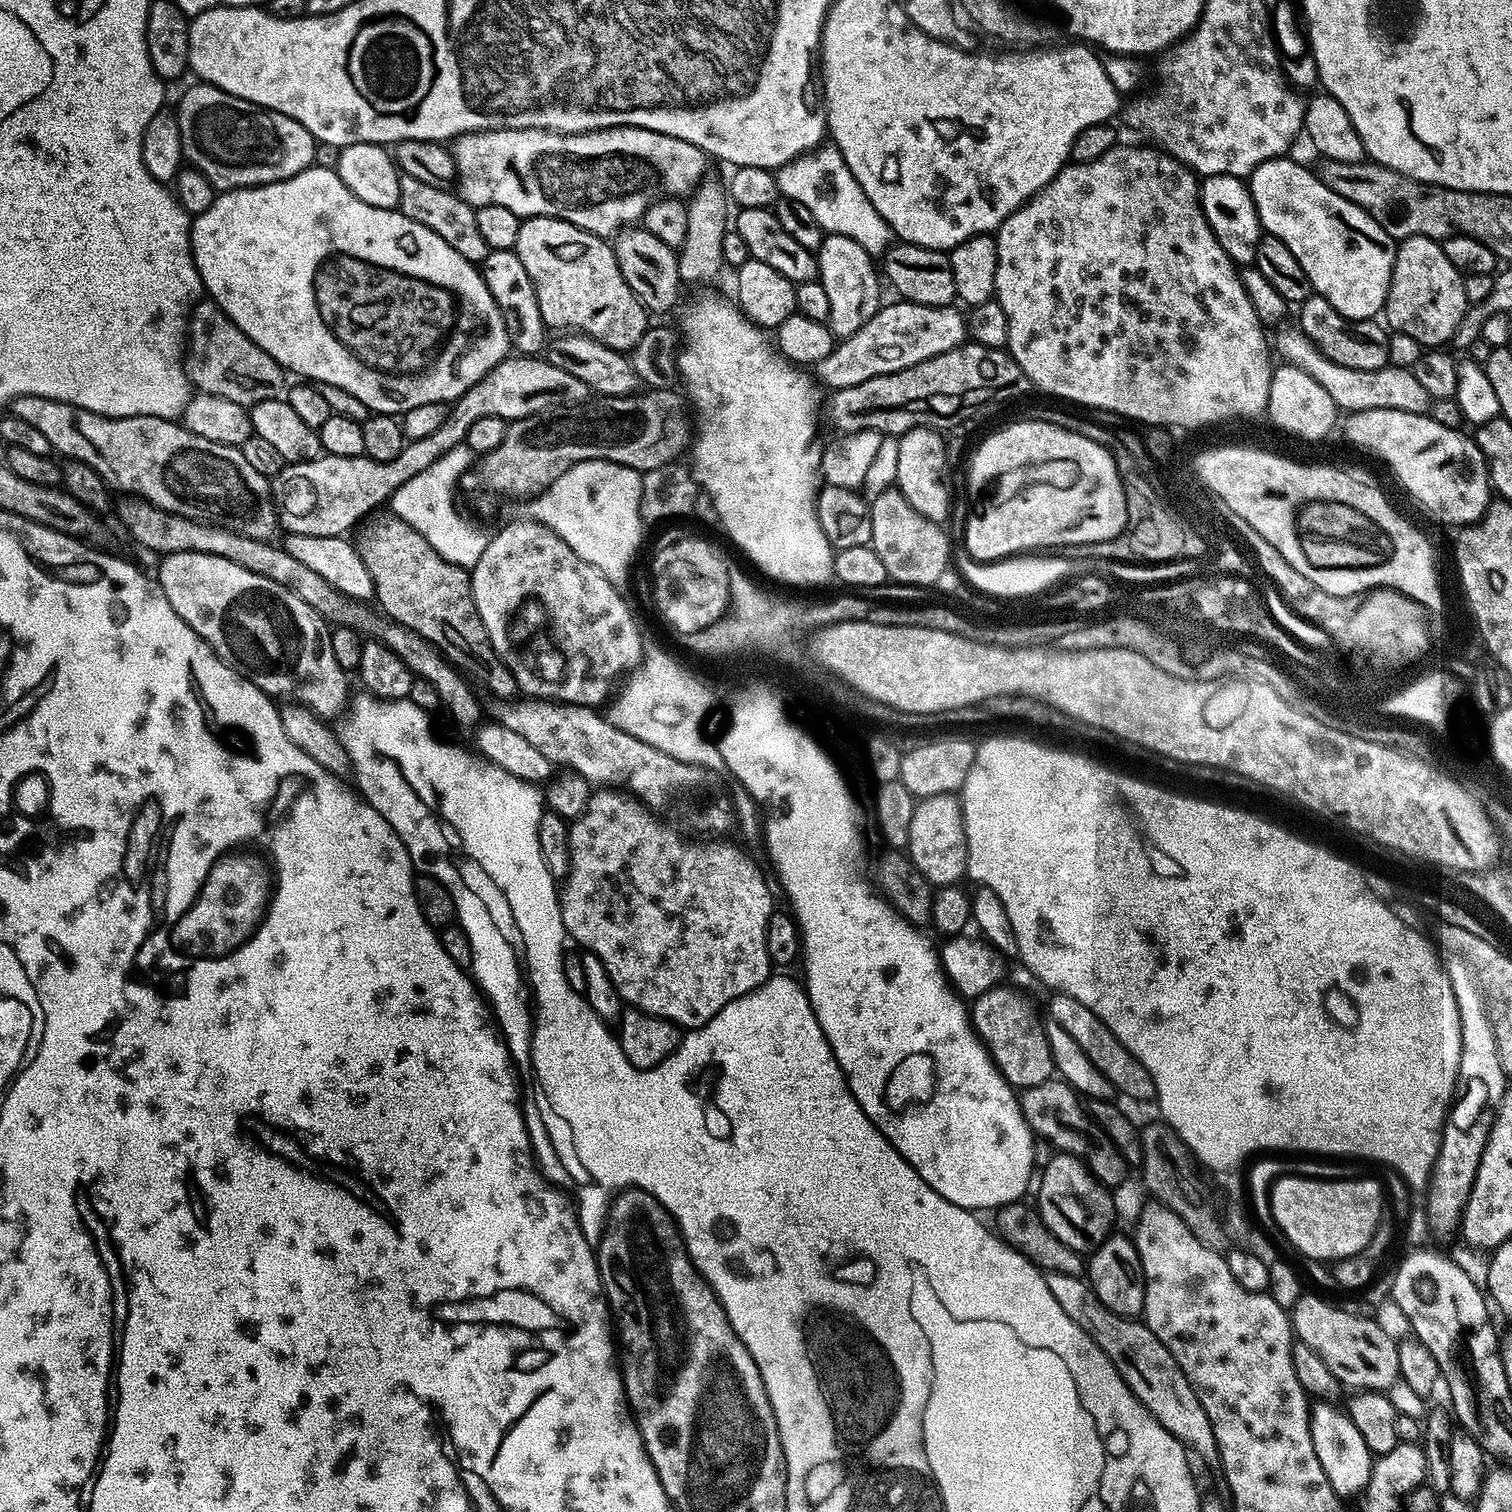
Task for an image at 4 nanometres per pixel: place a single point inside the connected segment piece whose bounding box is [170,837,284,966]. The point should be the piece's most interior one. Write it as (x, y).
(235, 901)

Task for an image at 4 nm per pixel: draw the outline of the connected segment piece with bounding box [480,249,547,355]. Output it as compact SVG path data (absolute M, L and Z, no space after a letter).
M513 249L490 250L480 269L491 296L504 316L504 325L507 328L511 347L521 355L531 355L533 350L540 350L536 348L542 347L543 349L545 347L544 338L547 334L546 325L544 319L541 318L533 283L530 282L530 276L516 252Z

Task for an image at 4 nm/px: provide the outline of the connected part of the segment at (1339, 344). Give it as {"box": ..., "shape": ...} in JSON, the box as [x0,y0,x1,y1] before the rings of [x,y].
{"box":[1298,294,1389,370],"shape":[[[1315,294],[1299,305],[1298,312],[1300,312],[1298,321],[1300,331],[1305,332],[1316,343],[1321,354],[1338,362],[1338,366],[1350,366],[1354,370],[1378,370],[1388,364],[1389,333],[1383,323],[1375,319],[1346,318],[1338,314],[1338,310],[1334,310],[1334,306],[1326,302],[1326,298]]]}

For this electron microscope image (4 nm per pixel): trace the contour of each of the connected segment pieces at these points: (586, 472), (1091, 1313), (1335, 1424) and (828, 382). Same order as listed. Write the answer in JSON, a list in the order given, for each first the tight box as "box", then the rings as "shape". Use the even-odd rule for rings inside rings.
[{"box":[531,460,646,586],"shape":[[[609,460],[578,462],[531,501],[531,515],[558,534],[578,558],[593,564],[612,584],[624,586],[646,525],[640,516],[642,476]]]},{"box":[1047,1272,1220,1469],"shape":[[[1048,1272],[1047,1277],[1050,1294],[1058,1298],[1058,1306],[1062,1306],[1070,1319],[1078,1322],[1078,1326],[1082,1326],[1082,1330],[1094,1338],[1110,1362],[1114,1362],[1126,1386],[1130,1386],[1134,1395],[1144,1403],[1146,1410],[1150,1410],[1150,1414],[1154,1414],[1154,1418],[1158,1418],[1158,1422],[1166,1426],[1174,1438],[1181,1440],[1185,1448],[1195,1450],[1209,1468],[1219,1469],[1220,1447],[1214,1438],[1214,1426],[1210,1426],[1210,1418],[1206,1418],[1206,1410],[1202,1410],[1202,1402],[1198,1402],[1198,1394],[1194,1394],[1186,1374],[1182,1374],[1178,1362],[1174,1362],[1174,1354],[1170,1354],[1170,1350],[1158,1342],[1147,1324],[1136,1318],[1114,1314],[1104,1306],[1093,1294],[1087,1279],[1058,1272]]]},{"box":[1308,1402,1374,1498],"shape":[[[1316,1402],[1311,1405],[1308,1417],[1314,1454],[1318,1454],[1318,1462],[1322,1462],[1322,1470],[1326,1470],[1330,1486],[1334,1486],[1334,1494],[1342,1498],[1359,1497],[1370,1482],[1374,1457],[1362,1434],[1358,1434],[1358,1426],[1350,1422],[1347,1411],[1343,1407],[1335,1408],[1336,1406],[1332,1402]]]},{"box":[814,302,966,390],"shape":[[[899,302],[900,304],[885,303],[866,322],[866,326],[859,328],[854,334],[843,337],[836,347],[814,366],[814,375],[817,381],[828,390],[859,386],[861,382],[870,382],[870,378],[878,378],[882,374],[894,374],[898,370],[906,370],[918,362],[926,362],[946,350],[959,348],[966,340],[966,316],[960,313],[956,306],[930,306],[929,304],[914,304]]]}]

